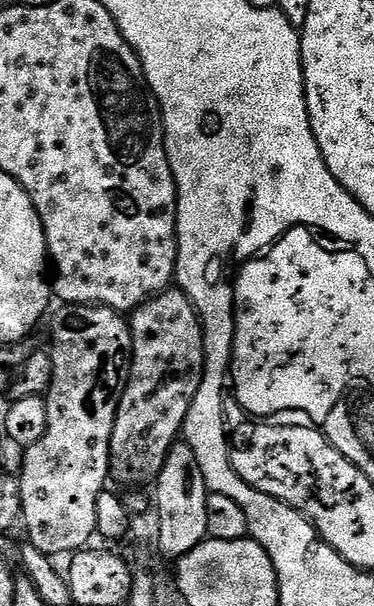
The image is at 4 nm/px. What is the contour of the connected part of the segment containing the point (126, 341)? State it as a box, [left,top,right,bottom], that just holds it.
[18,304,132,556]

